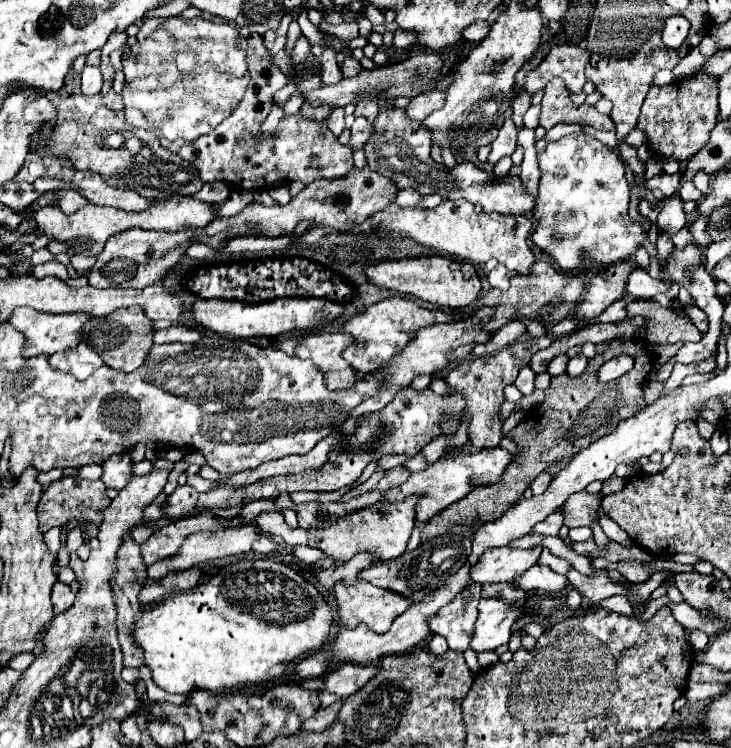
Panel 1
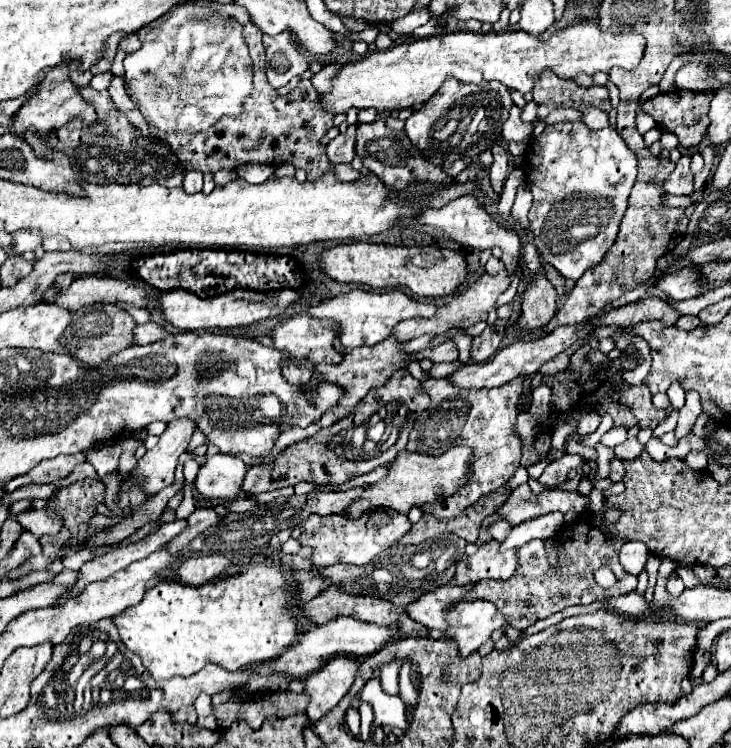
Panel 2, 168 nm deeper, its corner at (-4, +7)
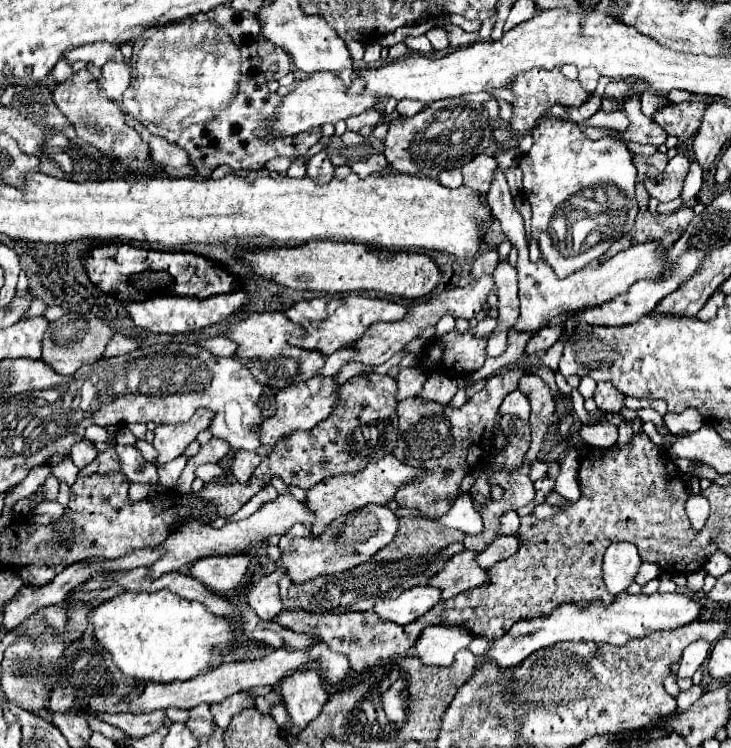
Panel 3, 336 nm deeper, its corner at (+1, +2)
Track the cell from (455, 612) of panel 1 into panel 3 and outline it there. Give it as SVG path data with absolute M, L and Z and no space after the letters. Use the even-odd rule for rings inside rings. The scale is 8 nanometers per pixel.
M413 586L405 590L399 598L381 598L371 608L381 620L395 624L411 624L431 610L441 600L439 588L433 586Z

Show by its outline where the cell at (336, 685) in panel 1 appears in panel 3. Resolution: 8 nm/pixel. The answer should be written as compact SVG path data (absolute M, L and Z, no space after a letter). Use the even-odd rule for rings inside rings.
M299 670L283 678L277 686L285 710L291 718L289 732L301 732L311 720L319 716L321 706L327 702L329 692L315 670Z

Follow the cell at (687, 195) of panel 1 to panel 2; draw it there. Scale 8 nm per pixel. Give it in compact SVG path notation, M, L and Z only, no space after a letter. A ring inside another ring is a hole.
M684 153L682 159L676 163L674 173L664 183L664 189L670 195L692 195L694 191L694 175L690 171L690 155Z

